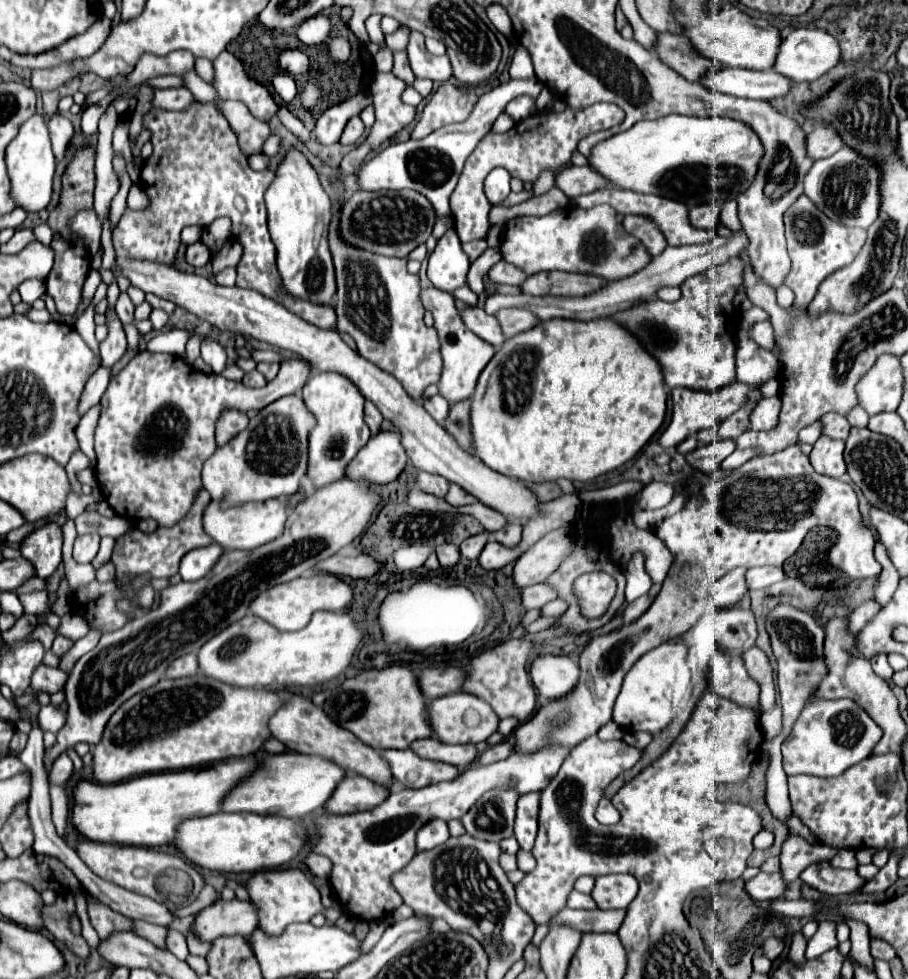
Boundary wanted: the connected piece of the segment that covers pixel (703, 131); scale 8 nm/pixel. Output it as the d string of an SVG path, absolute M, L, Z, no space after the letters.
M670 114L652 122L638 122L630 130L600 142L592 150L588 162L594 170L598 170L602 176L606 176L612 184L620 188L672 198L692 208L696 204L710 204L710 200L722 206L726 200L736 198L738 192L744 192L750 186L750 180L754 180L754 176L758 174L760 160L762 160L762 142L748 124L742 124L742 120L722 118L722 116L694 118L694 116Z

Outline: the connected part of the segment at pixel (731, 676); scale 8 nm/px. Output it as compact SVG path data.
M718 649L714 662L716 668L705 675L708 689L714 690L716 694L724 698L738 702L740 706L758 710L760 686L748 676L742 657L729 656L723 650Z

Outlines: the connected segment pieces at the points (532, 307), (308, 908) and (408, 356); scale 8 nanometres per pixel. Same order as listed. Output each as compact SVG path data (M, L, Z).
M734 230L728 238L716 234L714 240L706 242L706 244L696 244L696 246L668 246L660 256L652 258L650 264L646 268L642 268L640 272L636 272L634 276L626 276L622 280L614 280L610 284L606 284L606 288L590 294L590 296L570 296L570 298L560 298L560 296L528 296L528 294L520 294L520 296L506 296L506 294L494 294L488 296L484 300L484 312L490 312L490 316L494 316L498 310L502 308L526 308L530 312L534 312L540 320L552 320L552 318L568 318L568 320L594 320L594 318L606 318L612 316L614 312L620 312L622 308L630 308L642 300L650 300L656 296L656 290L664 284L668 286L680 286L688 276L694 274L702 274L718 264L728 262L734 256L740 256L742 252L746 252L750 246L750 240L746 236L746 232Z
M288 868L288 870L258 872L256 876L250 878L246 888L248 888L250 898L258 904L260 930L266 932L268 936L282 934L294 922L310 922L312 916L316 916L318 912L324 910L318 888L306 878L306 874L302 870Z
M334 176L330 178L332 188L338 194L338 200L332 204L334 218L330 222L330 252L336 268L336 286L338 286L338 330L346 332L354 338L358 352L392 374L408 392L410 398L420 400L424 388L428 384L436 384L440 378L442 358L436 330L428 330L422 322L422 304L418 298L420 280L406 272L406 260L376 256L372 252L362 252L362 248L354 248L346 244L338 232L338 220L342 210L342 194L344 182Z

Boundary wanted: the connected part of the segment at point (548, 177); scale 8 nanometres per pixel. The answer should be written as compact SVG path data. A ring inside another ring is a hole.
M545 170L540 173L538 180L533 184L533 196L539 196L554 187L555 184L555 175L553 172Z

